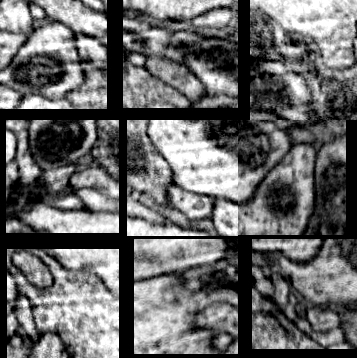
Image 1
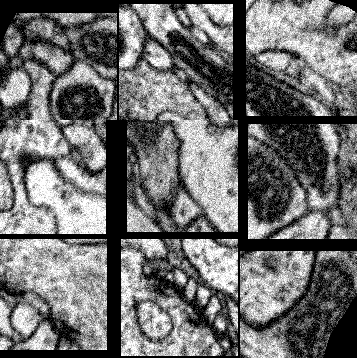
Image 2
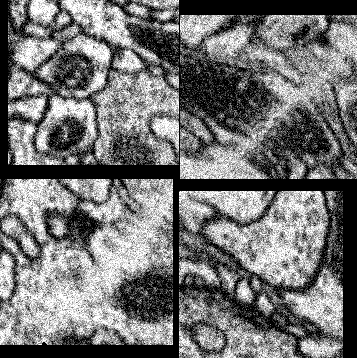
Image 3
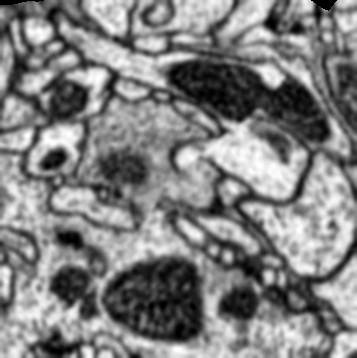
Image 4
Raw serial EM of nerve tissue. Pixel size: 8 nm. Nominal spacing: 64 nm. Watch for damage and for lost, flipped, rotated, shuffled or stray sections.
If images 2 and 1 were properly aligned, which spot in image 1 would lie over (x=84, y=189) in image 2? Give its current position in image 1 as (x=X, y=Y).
(x=111, y=220)

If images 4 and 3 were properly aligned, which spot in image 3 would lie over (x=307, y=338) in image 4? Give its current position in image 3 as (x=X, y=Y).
(x=296, y=357)

